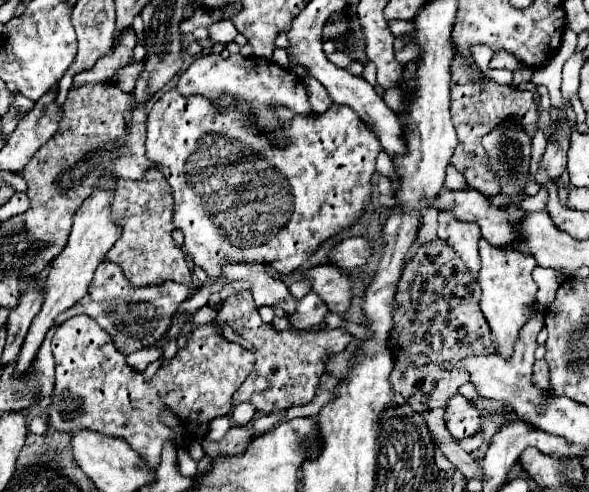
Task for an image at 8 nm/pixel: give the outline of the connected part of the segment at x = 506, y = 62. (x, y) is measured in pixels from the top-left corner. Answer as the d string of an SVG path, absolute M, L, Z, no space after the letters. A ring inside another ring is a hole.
M497 52L497 54L493 54L493 58L491 58L491 62L489 62L489 68L503 68L503 70L515 72L515 70L523 68L523 64L517 62L517 58L513 58L513 56L507 54L507 52Z

